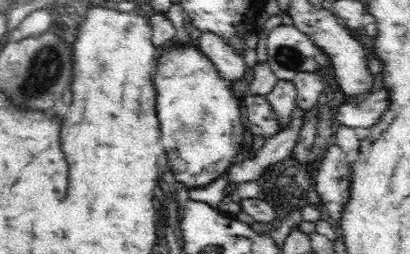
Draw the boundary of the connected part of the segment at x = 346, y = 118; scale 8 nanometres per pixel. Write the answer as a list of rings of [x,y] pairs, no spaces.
[[[375,90],[357,102],[341,104],[337,108],[336,120],[348,128],[371,128],[389,106],[387,90]]]

